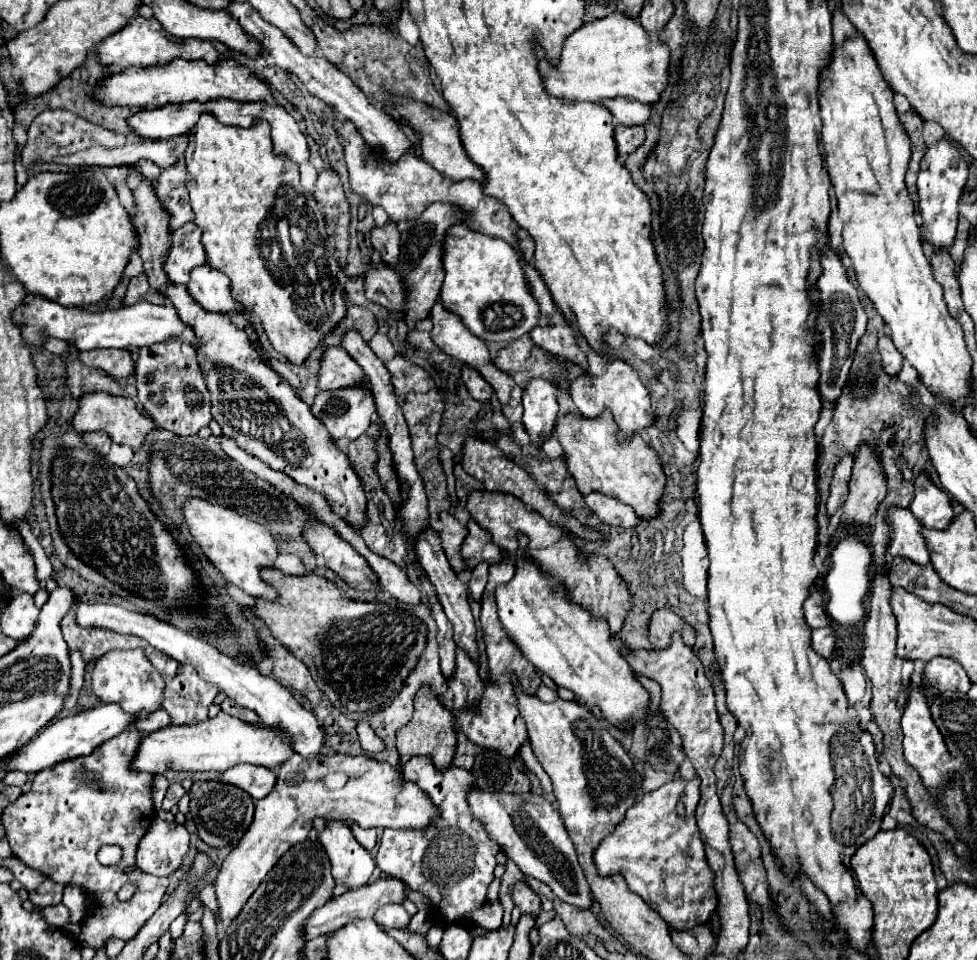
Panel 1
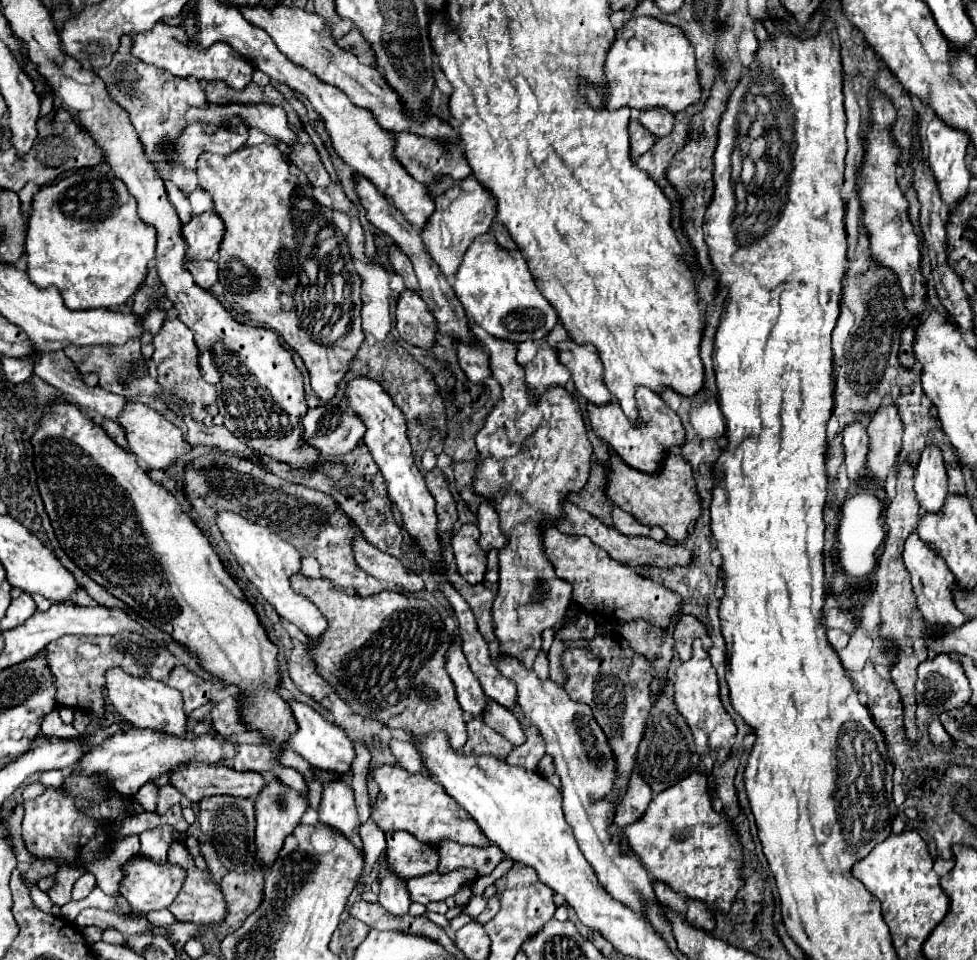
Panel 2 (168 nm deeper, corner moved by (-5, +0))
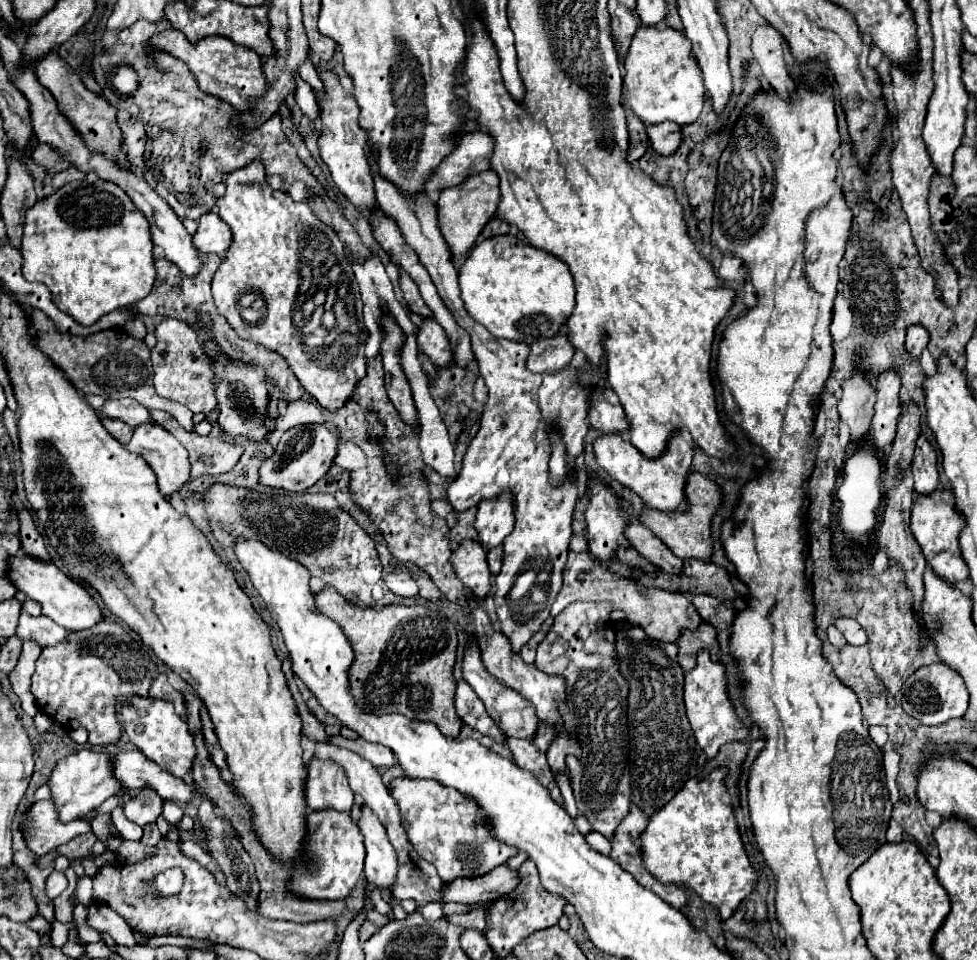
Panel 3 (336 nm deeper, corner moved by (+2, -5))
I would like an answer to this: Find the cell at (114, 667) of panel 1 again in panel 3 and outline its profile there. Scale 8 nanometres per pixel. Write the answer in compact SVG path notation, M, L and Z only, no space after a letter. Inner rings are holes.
M132 695L124 699L124 703L120 705L120 721L128 739L148 759L154 759L154 763L158 763L160 767L166 767L166 771L174 771L174 775L178 777L188 775L192 767L192 759L194 759L194 743L192 743L192 735L188 731L186 721L182 721L176 715L174 705L170 701Z

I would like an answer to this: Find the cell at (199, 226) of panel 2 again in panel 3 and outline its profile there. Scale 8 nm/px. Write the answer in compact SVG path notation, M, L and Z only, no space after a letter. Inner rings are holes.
M206 213L198 219L198 229L192 235L192 243L198 253L224 253L230 247L230 229L216 213Z

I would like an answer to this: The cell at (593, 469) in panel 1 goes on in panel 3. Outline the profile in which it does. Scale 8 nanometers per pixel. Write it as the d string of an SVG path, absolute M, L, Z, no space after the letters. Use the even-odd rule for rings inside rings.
M690 471L690 475L686 477L686 487L684 487L684 497L688 507L684 511L658 511L658 509L650 509L644 507L640 513L640 523L644 527L648 527L658 539L662 539L666 543L666 547L670 547L670 551L680 557L680 559L702 559L708 561L710 553L712 553L712 541L710 541L710 521L714 511L720 507L720 489L704 475Z

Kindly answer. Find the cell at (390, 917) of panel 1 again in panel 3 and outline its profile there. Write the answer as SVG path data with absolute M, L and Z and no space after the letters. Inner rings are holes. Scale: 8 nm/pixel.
M364 807L362 809L362 819L358 823L360 833L364 835L364 845L366 845L366 879L368 883L372 883L374 887L382 887L384 891L390 893L388 905L396 907L400 905L404 911L414 911L416 909L416 901L414 899L396 899L394 897L394 881L398 875L398 861L396 861L396 851L390 845L390 841L386 839L386 829L382 827L382 823L378 821L378 817L374 817L374 813Z

